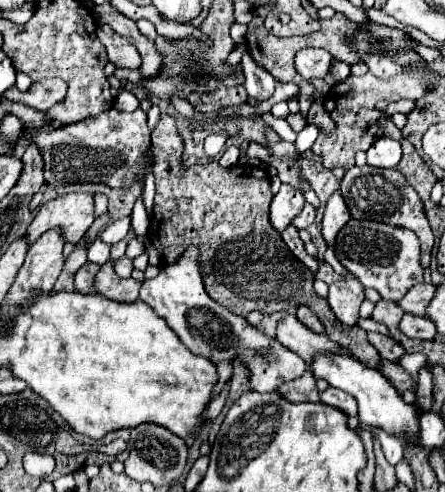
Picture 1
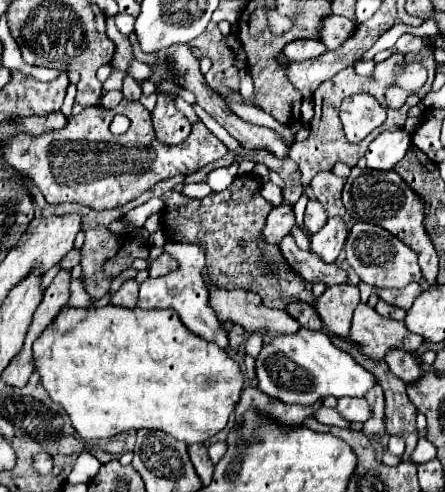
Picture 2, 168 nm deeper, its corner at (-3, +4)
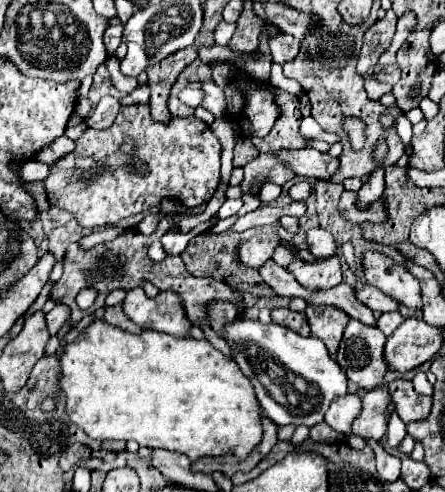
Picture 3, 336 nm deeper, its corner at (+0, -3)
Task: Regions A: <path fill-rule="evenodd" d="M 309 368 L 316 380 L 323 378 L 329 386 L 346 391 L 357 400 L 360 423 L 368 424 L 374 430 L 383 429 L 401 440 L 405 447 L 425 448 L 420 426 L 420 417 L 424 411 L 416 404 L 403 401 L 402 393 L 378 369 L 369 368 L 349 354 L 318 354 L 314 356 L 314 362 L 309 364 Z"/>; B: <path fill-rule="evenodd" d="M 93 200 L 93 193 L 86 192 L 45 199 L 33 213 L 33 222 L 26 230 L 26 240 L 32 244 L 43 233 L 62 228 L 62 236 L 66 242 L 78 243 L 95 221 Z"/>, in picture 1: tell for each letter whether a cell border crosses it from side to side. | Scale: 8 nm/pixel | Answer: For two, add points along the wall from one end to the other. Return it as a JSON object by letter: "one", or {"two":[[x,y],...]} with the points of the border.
{"A":"one","B":"one"}

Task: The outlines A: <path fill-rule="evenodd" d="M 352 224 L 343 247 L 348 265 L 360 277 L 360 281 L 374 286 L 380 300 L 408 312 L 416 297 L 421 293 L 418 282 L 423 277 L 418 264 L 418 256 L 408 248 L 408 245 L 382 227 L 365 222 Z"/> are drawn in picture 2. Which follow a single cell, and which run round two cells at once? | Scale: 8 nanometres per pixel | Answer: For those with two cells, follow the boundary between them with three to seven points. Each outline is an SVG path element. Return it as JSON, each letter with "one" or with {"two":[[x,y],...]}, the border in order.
{"A":{"two":[[417,283],[409,282],[402,288],[375,288]]}}

